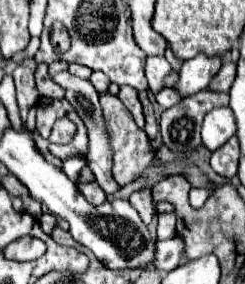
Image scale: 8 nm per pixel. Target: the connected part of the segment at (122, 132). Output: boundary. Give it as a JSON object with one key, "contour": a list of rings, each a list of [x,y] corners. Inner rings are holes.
{"contour":[[[110,93],[100,95],[102,101],[102,109],[104,109],[104,117],[106,117],[106,125],[108,125],[108,133],[110,133],[110,145],[114,151],[114,179],[116,183],[122,187],[134,179],[138,179],[146,167],[156,163],[156,153],[150,147],[150,139],[148,135],[136,127],[130,111],[126,111],[126,107],[122,107],[122,101]]]}

